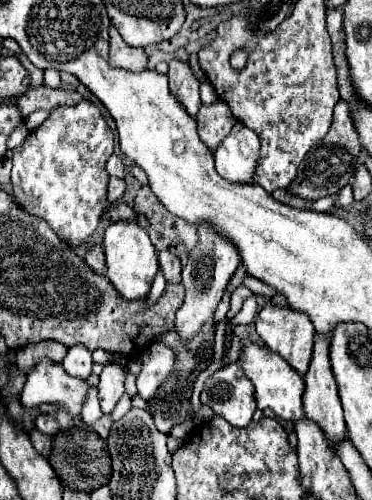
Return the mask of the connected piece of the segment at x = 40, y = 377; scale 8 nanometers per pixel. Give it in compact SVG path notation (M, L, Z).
M42 360L28 374L28 380L22 390L22 404L52 404L56 410L68 412L72 418L76 418L82 412L82 406L90 390L92 386L88 386L86 380L72 378L62 372L60 364Z

